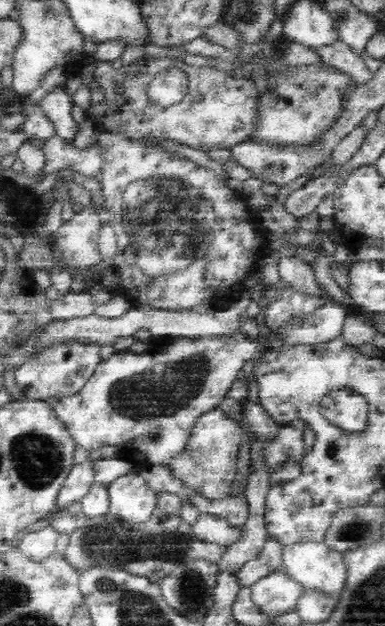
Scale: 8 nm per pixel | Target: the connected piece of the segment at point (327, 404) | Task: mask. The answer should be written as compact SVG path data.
M331 390L323 396L320 413L331 423L356 438L369 434L369 404L354 390Z

